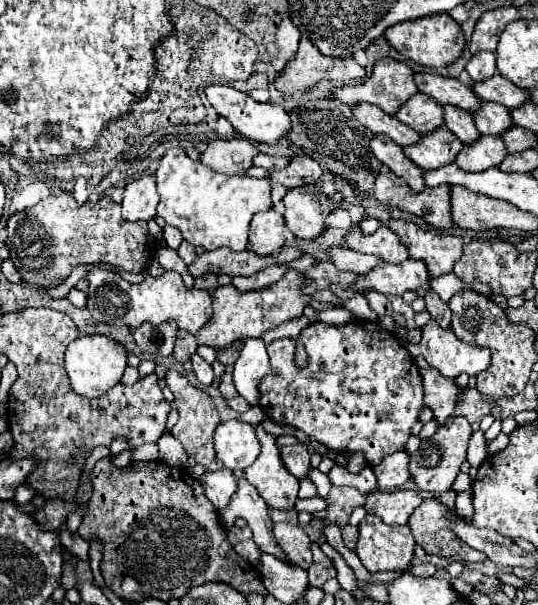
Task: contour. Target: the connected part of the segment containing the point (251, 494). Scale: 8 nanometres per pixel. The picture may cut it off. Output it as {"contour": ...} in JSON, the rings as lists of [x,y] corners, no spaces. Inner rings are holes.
{"contour":[[[237,477],[237,491],[231,497],[229,505],[221,511],[221,521],[227,529],[233,527],[233,521],[237,517],[247,517],[249,527],[253,529],[253,539],[257,543],[257,547],[263,553],[269,553],[285,563],[291,563],[291,559],[283,553],[283,549],[275,543],[273,537],[273,521],[269,517],[269,507],[267,503],[263,503],[263,499],[259,499],[257,489],[247,483],[245,477]]]}

